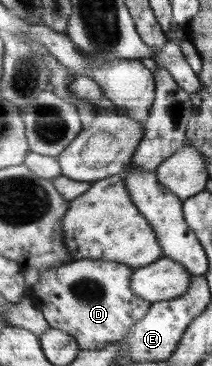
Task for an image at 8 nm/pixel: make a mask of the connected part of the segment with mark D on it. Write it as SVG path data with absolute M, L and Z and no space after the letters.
M73 260L39 274L31 297L48 326L73 335L81 350L105 348L119 342L151 307L151 302L133 294L131 273L133 268L115 260Z

